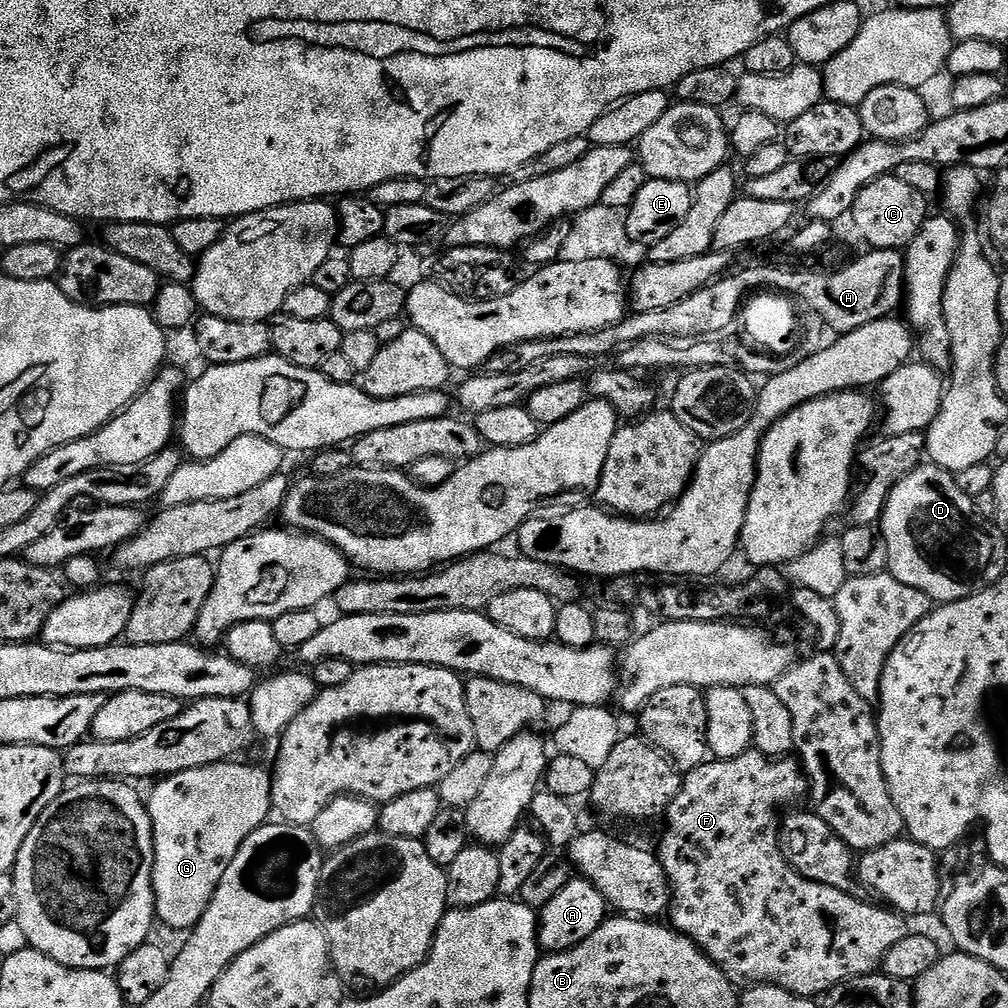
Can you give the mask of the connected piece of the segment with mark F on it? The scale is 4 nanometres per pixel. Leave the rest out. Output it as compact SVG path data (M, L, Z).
M755 750L743 752L738 754L738 758L729 760L709 759L702 766L693 768L681 779L678 794L674 798L674 802L670 802L666 813L668 825L664 828L664 837L660 840L658 855L672 891L672 900L668 904L666 913L671 927L694 941L696 947L705 952L726 973L729 980L733 982L741 980L744 986L770 984L792 992L796 996L816 998L816 995L819 997L821 994L827 993L828 989L833 988L835 984L841 984L842 981L850 980L853 976L873 975L883 965L884 955L888 953L890 946L902 942L902 938L909 935L910 928L908 928L909 921L899 912L889 910L884 906L875 908L872 902L854 898L849 892L834 890L825 884L802 878L802 874L795 872L784 861L784 855L780 853L780 826L776 808L782 807L783 804L794 803L799 796L802 798L808 796L808 778L804 775L803 768L800 767L799 759L773 758Z

